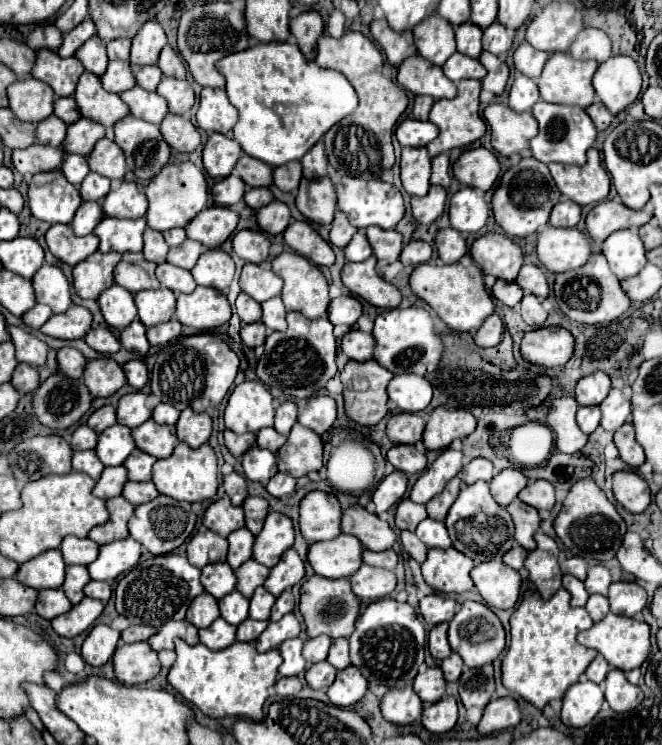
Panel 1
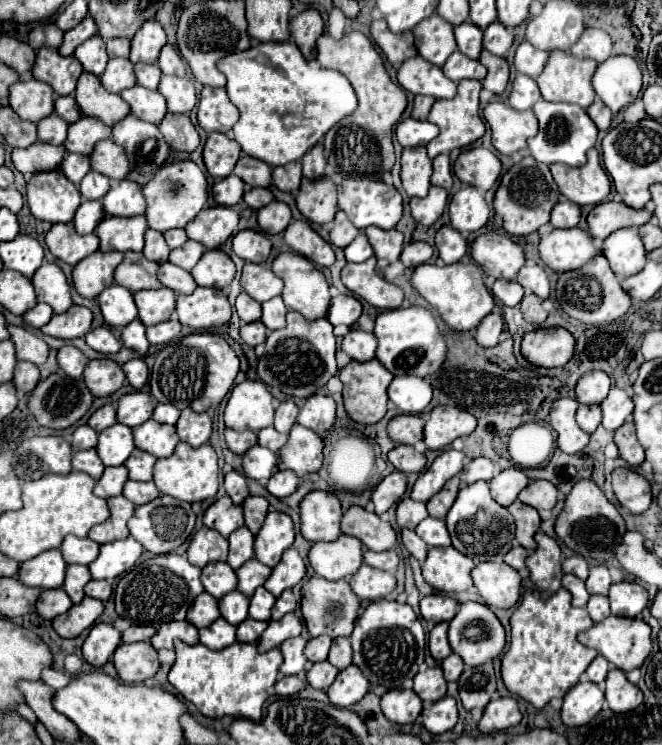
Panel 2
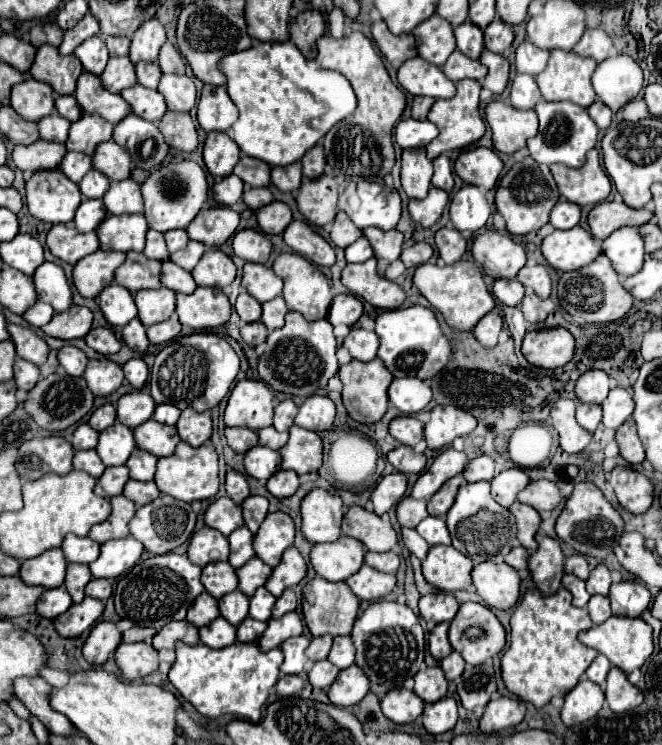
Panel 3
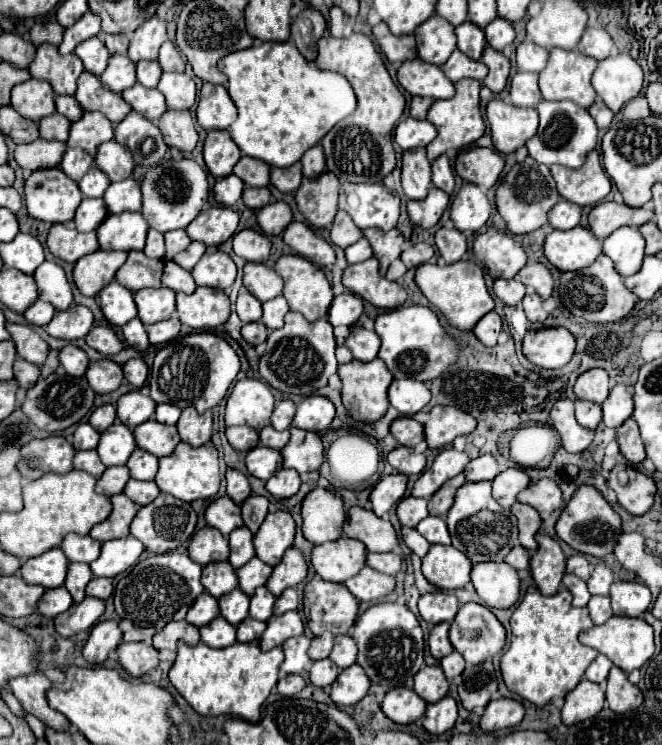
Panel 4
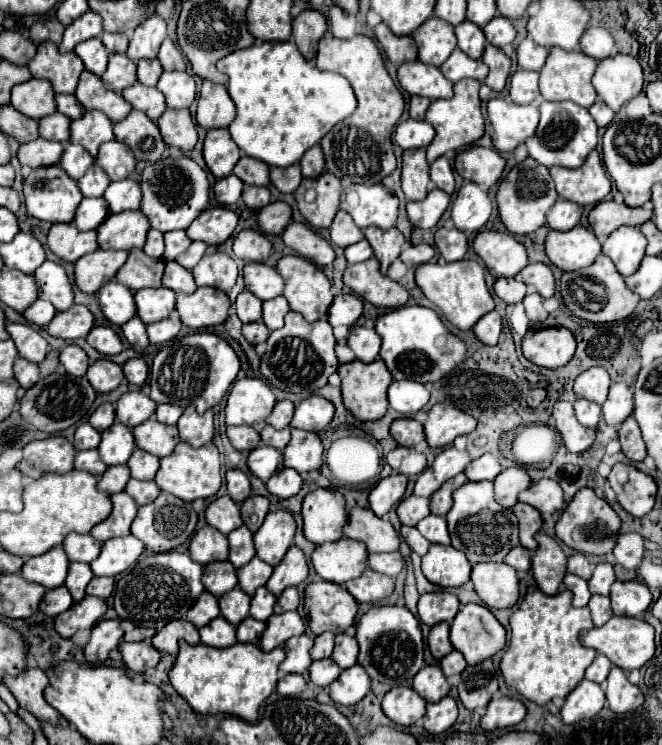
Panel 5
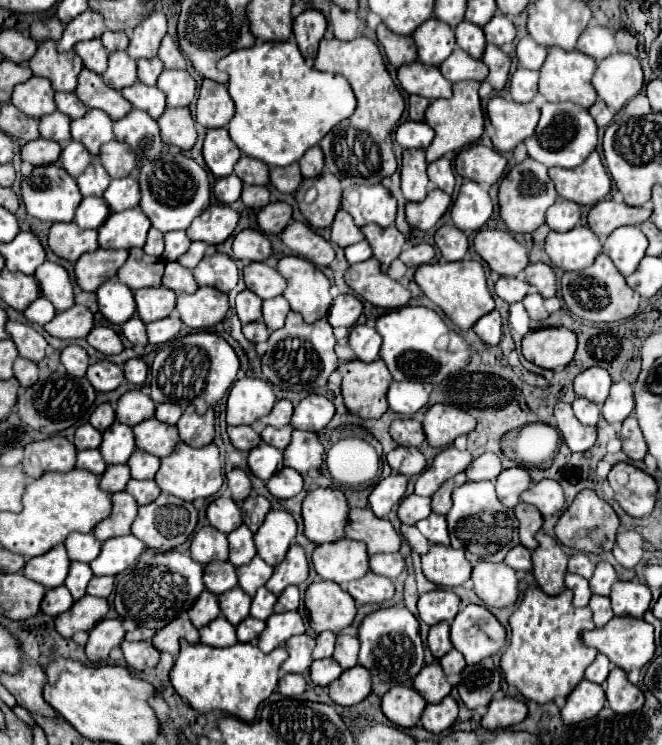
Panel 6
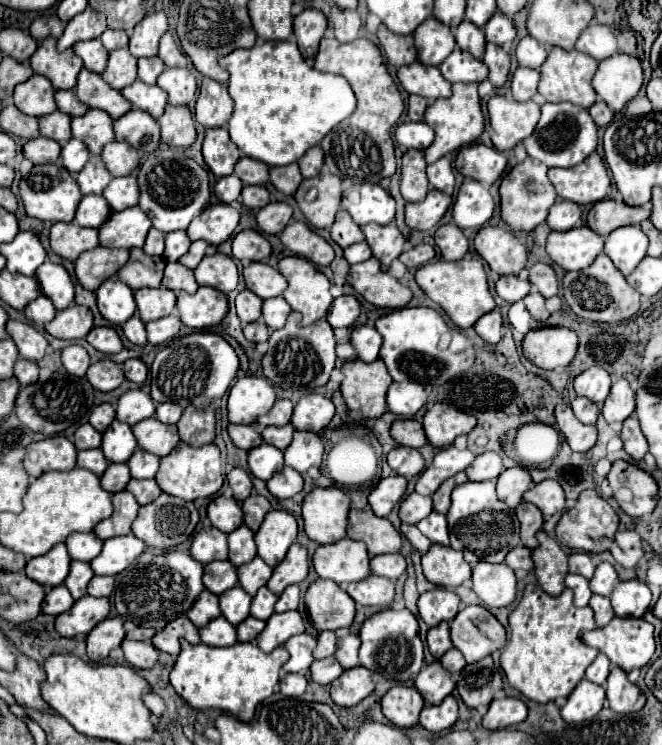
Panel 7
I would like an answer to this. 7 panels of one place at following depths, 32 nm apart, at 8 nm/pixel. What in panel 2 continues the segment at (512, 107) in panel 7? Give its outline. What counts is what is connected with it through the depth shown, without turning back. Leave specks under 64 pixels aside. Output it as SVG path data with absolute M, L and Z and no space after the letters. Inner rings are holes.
M504 102L488 104L484 118L492 128L492 144L500 154L510 156L526 148L526 140L538 132L538 120L532 110L518 112Z

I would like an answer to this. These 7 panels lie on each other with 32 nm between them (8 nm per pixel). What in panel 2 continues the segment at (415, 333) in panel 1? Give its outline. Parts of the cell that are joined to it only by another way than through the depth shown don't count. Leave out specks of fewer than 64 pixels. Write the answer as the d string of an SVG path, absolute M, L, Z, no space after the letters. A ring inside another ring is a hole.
M422 306L386 310L386 312L378 314L374 334L378 338L376 358L394 376L414 374L414 376L426 378L426 376L438 372L442 368L442 364L446 362L446 356L448 356L446 340L438 330L438 324L432 316L432 312L422 308Z

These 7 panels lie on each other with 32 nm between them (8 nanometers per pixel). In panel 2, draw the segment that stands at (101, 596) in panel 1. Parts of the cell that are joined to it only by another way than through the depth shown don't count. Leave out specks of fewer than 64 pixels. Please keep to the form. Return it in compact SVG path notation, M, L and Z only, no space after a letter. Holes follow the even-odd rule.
M90 580L90 584L84 588L84 592L90 598L98 598L98 600L106 602L110 598L110 594L112 594L112 586L106 580Z

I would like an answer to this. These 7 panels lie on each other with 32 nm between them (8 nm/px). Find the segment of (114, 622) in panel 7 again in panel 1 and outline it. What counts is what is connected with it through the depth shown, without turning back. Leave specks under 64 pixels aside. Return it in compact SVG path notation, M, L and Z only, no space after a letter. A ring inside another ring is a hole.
M96 624L82 644L82 658L90 666L104 666L112 658L118 642L120 642L118 630L106 624Z

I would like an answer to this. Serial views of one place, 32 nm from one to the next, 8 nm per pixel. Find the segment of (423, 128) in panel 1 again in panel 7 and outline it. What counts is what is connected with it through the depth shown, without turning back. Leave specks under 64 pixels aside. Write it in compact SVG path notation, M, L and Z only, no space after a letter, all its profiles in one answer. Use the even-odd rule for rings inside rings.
M402 122L394 130L394 138L402 150L426 150L434 142L434 130L426 122Z

